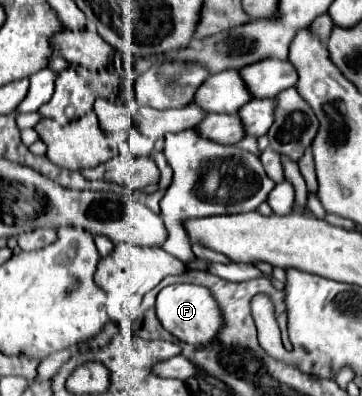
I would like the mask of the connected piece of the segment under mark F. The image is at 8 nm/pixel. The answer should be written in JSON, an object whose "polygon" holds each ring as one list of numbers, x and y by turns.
{"polygon":[[172,284,162,288,158,292,156,308,158,308,158,320,162,322,162,326,178,340,192,346,208,346,218,336,218,330,224,324,222,310,218,310,218,304,214,302,214,296,210,294,210,290,196,284]]}

